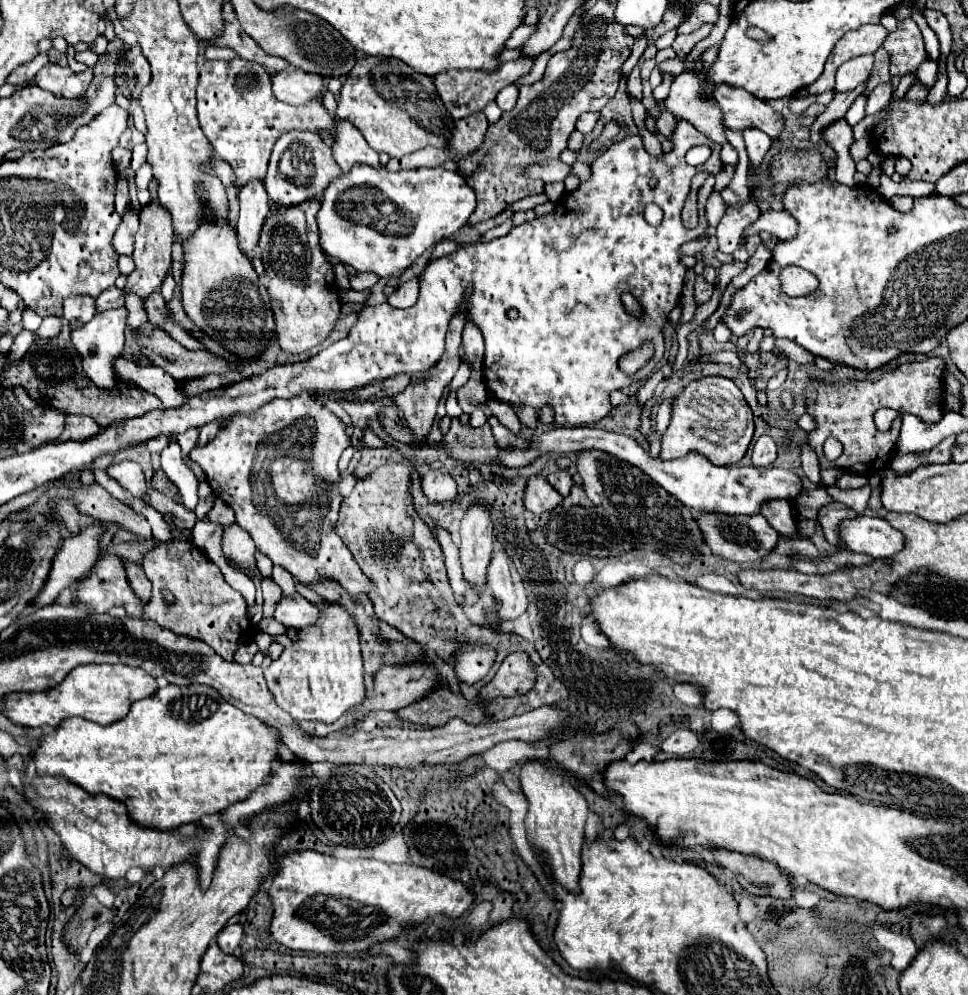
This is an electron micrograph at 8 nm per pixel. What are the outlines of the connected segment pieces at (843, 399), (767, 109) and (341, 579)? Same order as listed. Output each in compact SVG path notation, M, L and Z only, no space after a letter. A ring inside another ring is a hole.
M933 357L933 359L903 363L897 369L885 373L877 381L847 379L825 385L823 379L811 379L811 385L805 391L805 403L807 403L807 413L815 419L817 427L809 433L809 445L817 453L821 467L827 469L835 465L839 469L865 477L871 477L877 471L885 469L891 463L897 447L899 417L893 421L889 433L879 433L873 423L873 413L881 407L887 407L895 409L897 413L911 413L925 423L937 423L945 413L943 373L945 373L945 361L941 357ZM827 437L835 437L843 443L843 455L835 463L829 463L823 457L823 443Z
M723 83L713 89L711 101L719 105L723 113L721 121L729 129L743 131L743 127L759 127L771 139L777 139L779 131L783 129L781 115L775 113L771 105L755 99L755 95L747 93L741 87L731 87Z
M301 391L291 399L273 399L253 413L233 415L207 445L191 449L189 457L203 467L213 493L235 511L237 525L251 535L255 545L275 565L285 567L303 585L315 583L317 579L333 579L351 593L367 593L371 581L365 579L351 551L347 551L333 529L341 507L341 493L335 485L339 479L337 461L349 445L351 441L341 419L317 403L313 393ZM267 447L275 449L275 457L269 465Z

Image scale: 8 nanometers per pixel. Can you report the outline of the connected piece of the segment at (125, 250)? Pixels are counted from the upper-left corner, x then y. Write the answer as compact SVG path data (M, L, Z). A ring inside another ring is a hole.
M129 205L127 211L123 213L123 221L115 233L115 239L113 239L113 247L119 255L131 255L133 253L133 237L135 237L135 231L139 227L139 217L137 217L137 211Z

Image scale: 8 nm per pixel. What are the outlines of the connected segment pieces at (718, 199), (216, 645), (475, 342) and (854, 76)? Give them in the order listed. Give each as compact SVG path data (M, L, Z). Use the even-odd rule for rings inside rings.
M714 191L706 203L706 218L709 225L716 227L724 215L726 204L723 201L721 192Z
M187 541L155 543L151 553L145 555L143 571L153 585L151 599L143 603L143 619L151 619L157 625L171 629L177 635L201 637L227 661L233 661L233 653L239 645L245 645L253 637L253 627L247 615L247 603L239 591L227 585L221 571L213 561L195 545ZM161 589L169 589L175 595L175 605L167 607L161 599Z
M471 321L465 323L463 329L463 347L465 347L465 361L469 361L473 365L473 371L481 369L481 361L483 361L483 335L479 331L479 327Z
M859 55L859 57L845 61L843 67L837 69L835 91L843 93L843 91L855 89L857 85L869 79L871 71L873 71L873 55Z

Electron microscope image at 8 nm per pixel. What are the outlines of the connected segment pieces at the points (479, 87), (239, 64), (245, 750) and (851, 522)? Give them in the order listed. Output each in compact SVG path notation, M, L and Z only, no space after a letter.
M525 59L525 61L511 61L511 63L503 63L503 67L499 67L499 71L495 71L495 75L483 75L477 73L477 71L445 71L445 73L437 73L433 77L433 83L437 87L437 93L445 105L445 109L451 113L451 119L459 121L467 115L473 115L477 111L483 111L487 103L495 101L497 93L511 85L517 77L521 75L527 75L533 67L533 61L531 59Z
M235 57L231 61L203 61L199 67L197 87L197 115L205 137L213 145L215 155L233 165L237 175L237 187L243 187L249 179L263 179L271 155L271 147L283 131L335 131L335 121L329 119L325 107L313 99L307 105L293 107L275 99L271 76L253 61Z
M167 685L157 689L151 697L133 703L129 713L111 725L67 717L39 739L39 747L31 757L37 775L65 777L91 795L103 793L117 799L125 803L129 817L137 825L157 831L195 823L203 815L213 815L247 799L271 775L273 759L277 759L277 731L223 701L209 685Z
M859 515L855 519L845 519L839 525L839 537L843 549L865 553L875 559L885 559L903 549L903 535L881 517Z

